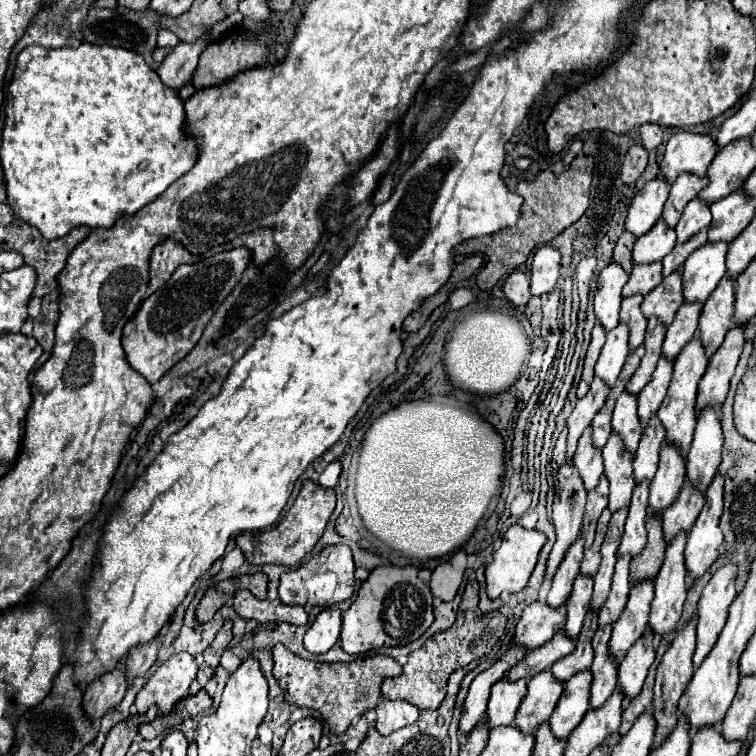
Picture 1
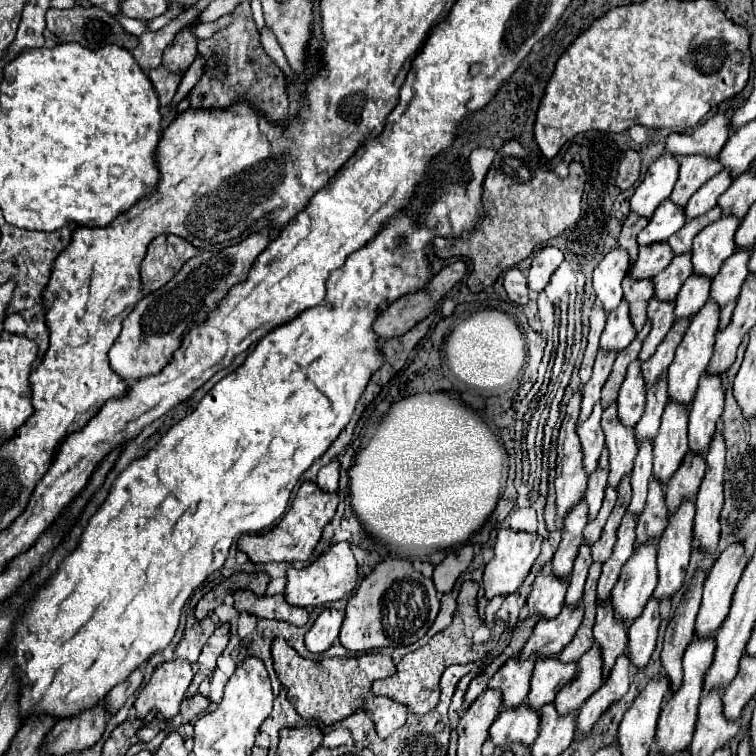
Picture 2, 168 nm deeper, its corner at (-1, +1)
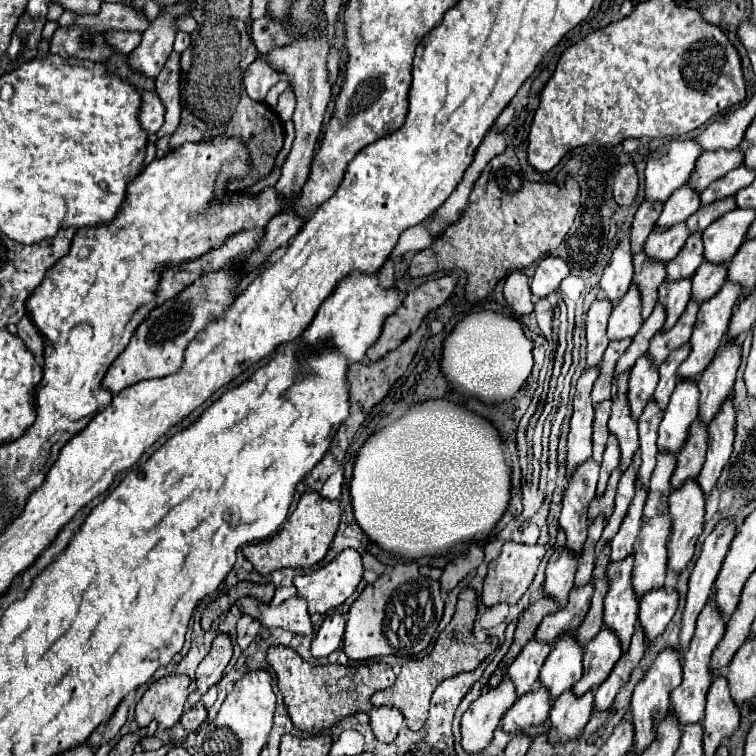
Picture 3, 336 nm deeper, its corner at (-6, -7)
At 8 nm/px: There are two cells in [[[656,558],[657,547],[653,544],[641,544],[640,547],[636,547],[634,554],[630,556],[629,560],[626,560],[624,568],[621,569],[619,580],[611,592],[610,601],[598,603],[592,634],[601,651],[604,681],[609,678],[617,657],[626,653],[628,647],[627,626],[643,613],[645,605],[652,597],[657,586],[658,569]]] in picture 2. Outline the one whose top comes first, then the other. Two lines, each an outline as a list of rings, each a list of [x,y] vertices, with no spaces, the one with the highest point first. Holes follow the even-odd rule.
[[[641,544],[626,560],[617,584],[611,592],[610,604],[619,623],[632,624],[643,613],[658,583],[657,547]]]
[[[610,601],[598,603],[592,634],[601,651],[604,681],[609,678],[617,657],[626,653],[628,647],[627,631],[627,626],[616,620]]]

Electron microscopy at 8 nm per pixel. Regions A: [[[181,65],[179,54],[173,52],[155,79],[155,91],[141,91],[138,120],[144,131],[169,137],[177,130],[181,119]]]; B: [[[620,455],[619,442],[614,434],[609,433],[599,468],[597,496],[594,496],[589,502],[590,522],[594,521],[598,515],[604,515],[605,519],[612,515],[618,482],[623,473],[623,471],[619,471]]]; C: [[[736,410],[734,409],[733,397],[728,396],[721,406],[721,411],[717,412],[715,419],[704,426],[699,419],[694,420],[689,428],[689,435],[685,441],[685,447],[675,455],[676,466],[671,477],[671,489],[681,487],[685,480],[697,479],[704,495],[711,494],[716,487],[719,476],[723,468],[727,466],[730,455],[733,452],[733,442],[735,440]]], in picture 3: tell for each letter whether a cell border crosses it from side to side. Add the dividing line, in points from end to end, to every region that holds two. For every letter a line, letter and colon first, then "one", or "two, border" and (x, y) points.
A: two, border (155, 90), (164, 108), (164, 119), (157, 133)
B: two, border (618, 468), (608, 476), (605, 489), (597, 496)
C: two, border (706, 426), (708, 436), (705, 460), (696, 476), (697, 478)

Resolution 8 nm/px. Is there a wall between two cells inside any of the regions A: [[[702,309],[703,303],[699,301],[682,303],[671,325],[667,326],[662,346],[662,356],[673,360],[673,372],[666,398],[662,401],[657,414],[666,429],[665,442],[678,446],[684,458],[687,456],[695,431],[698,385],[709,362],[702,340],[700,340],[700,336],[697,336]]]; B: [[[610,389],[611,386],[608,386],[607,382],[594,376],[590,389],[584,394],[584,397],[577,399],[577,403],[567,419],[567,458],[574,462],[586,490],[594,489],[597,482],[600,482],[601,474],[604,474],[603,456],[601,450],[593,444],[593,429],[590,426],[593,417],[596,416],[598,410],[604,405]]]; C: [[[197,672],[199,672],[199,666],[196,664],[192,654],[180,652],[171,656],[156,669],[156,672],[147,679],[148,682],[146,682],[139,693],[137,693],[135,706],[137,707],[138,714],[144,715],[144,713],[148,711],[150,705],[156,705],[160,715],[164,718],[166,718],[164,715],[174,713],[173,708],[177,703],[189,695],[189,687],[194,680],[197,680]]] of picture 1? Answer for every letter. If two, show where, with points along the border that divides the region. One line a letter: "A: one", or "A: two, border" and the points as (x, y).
A: two, border (696, 336), (694, 335), (681, 348), (673, 360)
B: two, border (589, 427), (581, 433), (576, 448), (570, 457), (571, 459)
C: one

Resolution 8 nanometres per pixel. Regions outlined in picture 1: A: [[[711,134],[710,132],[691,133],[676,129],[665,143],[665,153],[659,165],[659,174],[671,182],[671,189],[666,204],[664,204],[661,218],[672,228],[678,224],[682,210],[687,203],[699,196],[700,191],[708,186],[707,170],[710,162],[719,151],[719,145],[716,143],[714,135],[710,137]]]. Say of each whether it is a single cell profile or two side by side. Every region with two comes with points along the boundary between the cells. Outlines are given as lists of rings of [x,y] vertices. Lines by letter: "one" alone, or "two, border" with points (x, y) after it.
A: two, border (706, 176), (691, 172), (681, 172), (671, 182)

